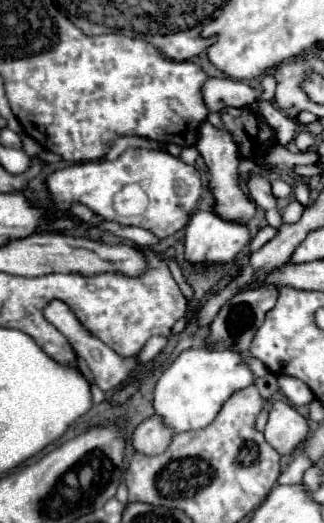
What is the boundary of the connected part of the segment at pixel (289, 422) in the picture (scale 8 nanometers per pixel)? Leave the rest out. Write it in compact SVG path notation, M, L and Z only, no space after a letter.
M274 400L268 410L264 436L266 436L266 442L278 454L290 454L308 436L308 422L290 404Z

